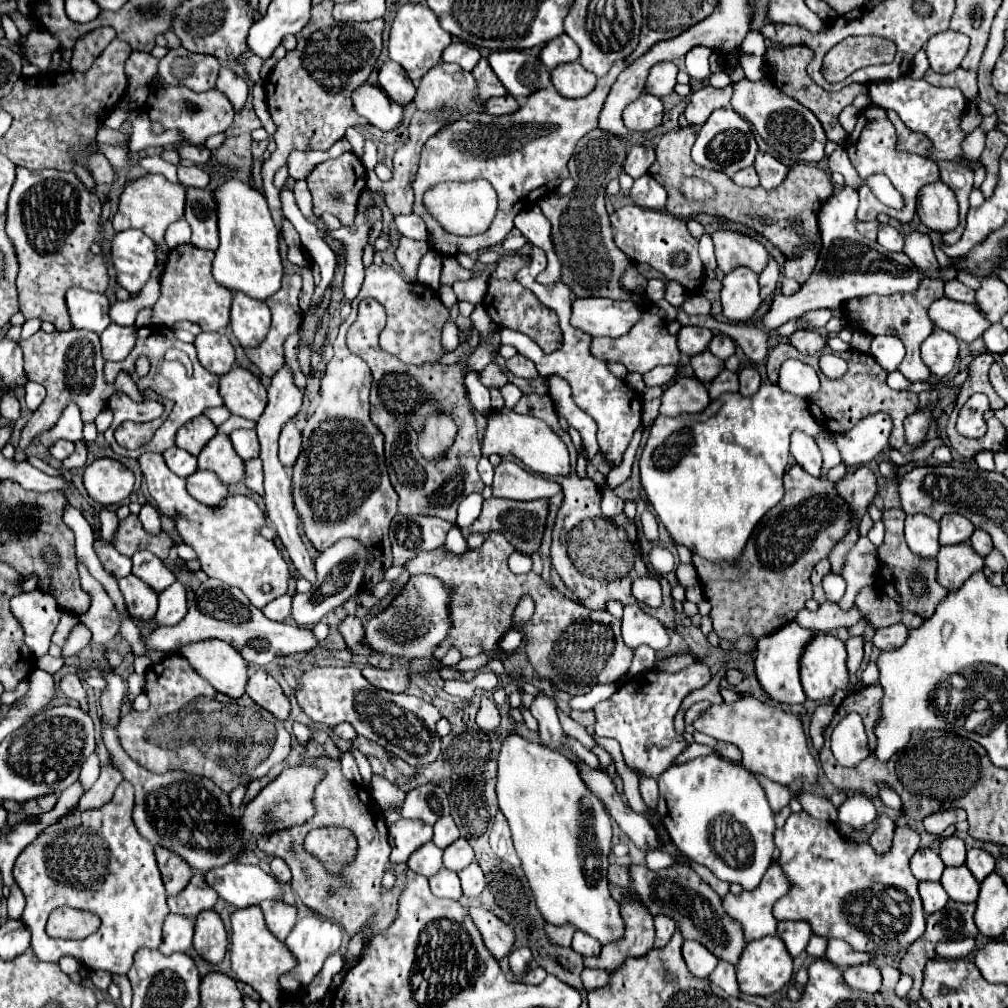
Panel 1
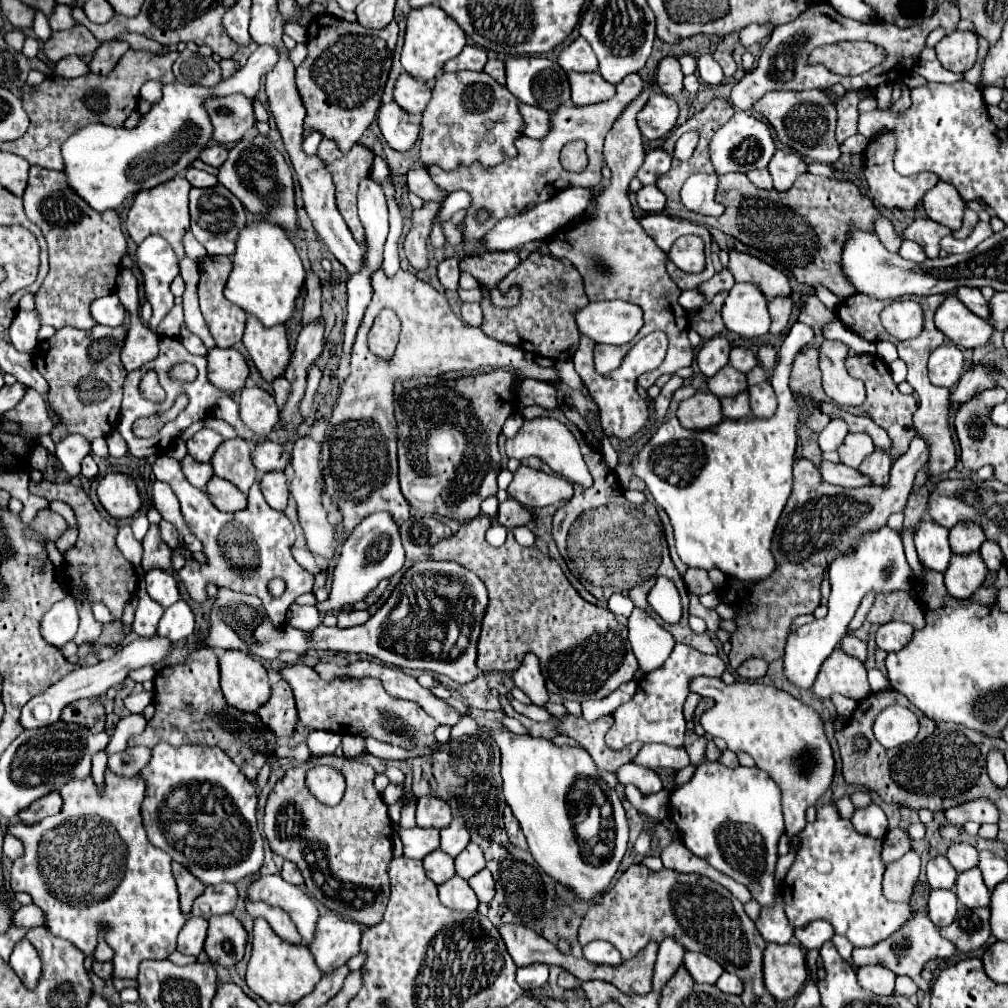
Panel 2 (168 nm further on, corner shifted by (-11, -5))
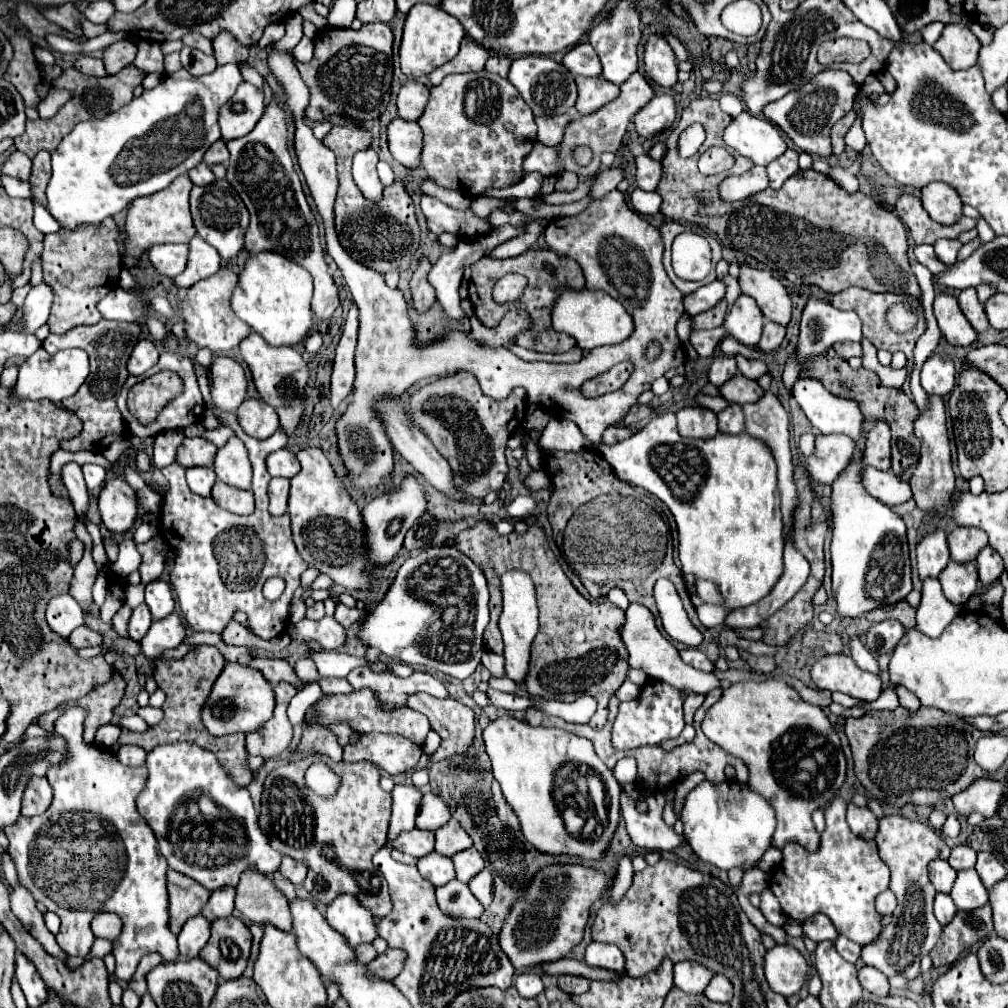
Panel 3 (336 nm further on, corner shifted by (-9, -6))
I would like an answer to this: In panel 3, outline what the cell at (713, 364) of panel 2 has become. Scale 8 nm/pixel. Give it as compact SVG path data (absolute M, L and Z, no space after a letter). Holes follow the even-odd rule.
M716 355L712 365L710 365L710 371L708 371L708 377L710 377L710 383L720 387L724 385L728 379L732 379L734 375L738 373L738 367L736 367L736 359L734 357L726 357L726 355Z

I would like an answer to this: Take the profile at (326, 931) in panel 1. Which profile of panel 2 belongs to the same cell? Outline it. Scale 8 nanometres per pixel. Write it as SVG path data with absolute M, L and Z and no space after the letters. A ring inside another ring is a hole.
M328 914L318 918L318 934L308 946L322 974L338 970L350 956L360 952L360 924Z

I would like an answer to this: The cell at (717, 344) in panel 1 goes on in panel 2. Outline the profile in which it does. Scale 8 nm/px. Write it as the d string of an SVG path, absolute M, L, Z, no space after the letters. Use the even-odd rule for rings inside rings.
M734 346L734 348L730 350L730 366L734 366L736 370L748 372L748 370L752 370L756 364L758 364L756 354L750 352L748 348L744 348L744 346Z

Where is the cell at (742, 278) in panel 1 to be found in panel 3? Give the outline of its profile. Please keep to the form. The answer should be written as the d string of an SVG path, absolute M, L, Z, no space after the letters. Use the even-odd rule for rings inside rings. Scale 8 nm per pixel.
M742 295L726 315L724 327L726 327L726 333L732 335L736 341L748 347L756 347L762 335L764 315L760 313L754 299L750 299L748 295Z

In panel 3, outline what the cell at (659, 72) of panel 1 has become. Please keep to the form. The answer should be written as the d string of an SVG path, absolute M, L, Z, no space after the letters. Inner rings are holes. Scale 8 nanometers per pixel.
M662 35L648 37L644 45L644 65L646 75L658 85L672 87L678 81L678 63L674 51Z

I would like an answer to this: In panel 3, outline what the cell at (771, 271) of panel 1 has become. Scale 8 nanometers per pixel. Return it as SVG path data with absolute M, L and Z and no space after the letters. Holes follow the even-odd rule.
M766 321L766 323L764 323L764 331L762 331L762 339L760 339L760 343L756 345L756 349L758 349L758 351L764 351L764 353L776 351L776 349L780 347L782 339L784 339L784 333L786 333L784 327Z

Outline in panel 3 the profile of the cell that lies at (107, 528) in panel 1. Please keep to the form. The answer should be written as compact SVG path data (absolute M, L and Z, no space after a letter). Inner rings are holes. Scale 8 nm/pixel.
M128 535L128 537L124 537L124 539L120 541L118 559L116 559L116 563L112 563L110 567L112 567L112 571L114 571L116 575L126 577L126 575L130 575L132 571L136 571L138 565L140 565L140 553L138 553L138 549L136 549L136 543L134 543L134 541L130 539L130 535Z

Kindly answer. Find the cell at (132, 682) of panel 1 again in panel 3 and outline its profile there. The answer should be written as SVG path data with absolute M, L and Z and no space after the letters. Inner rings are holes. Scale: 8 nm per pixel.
M132 715L132 717L122 717L118 725L120 725L120 727L126 727L126 729L130 729L130 731L146 731L146 729L148 729L146 721L144 721L142 717L138 717L138 715Z

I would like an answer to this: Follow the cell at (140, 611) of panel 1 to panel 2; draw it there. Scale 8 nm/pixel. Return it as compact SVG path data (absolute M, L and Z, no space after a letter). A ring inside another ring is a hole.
M142 580L138 584L136 598L138 598L138 608L136 608L136 618L134 618L132 630L142 638L152 638L152 636L156 636L156 628L158 628L158 622L164 614L164 608L146 594Z

